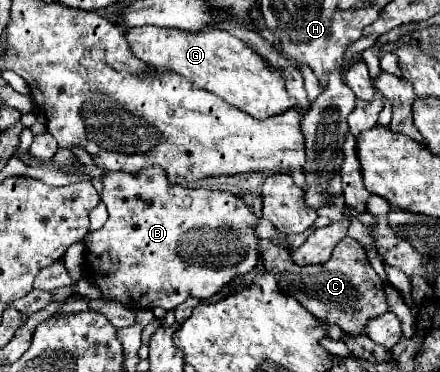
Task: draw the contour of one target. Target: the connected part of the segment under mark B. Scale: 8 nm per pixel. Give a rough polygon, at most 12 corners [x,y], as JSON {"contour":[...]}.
{"contour":[[104,172],[88,280],[130,310],[210,298],[260,258],[232,192]]}

